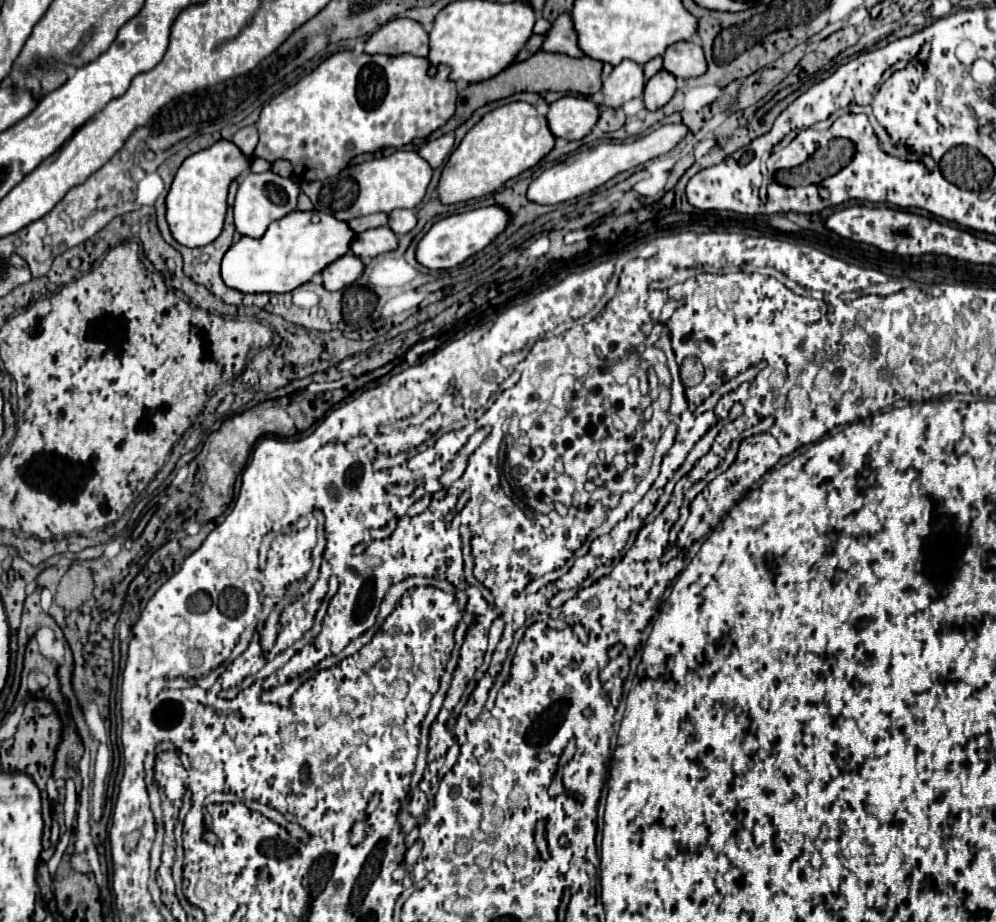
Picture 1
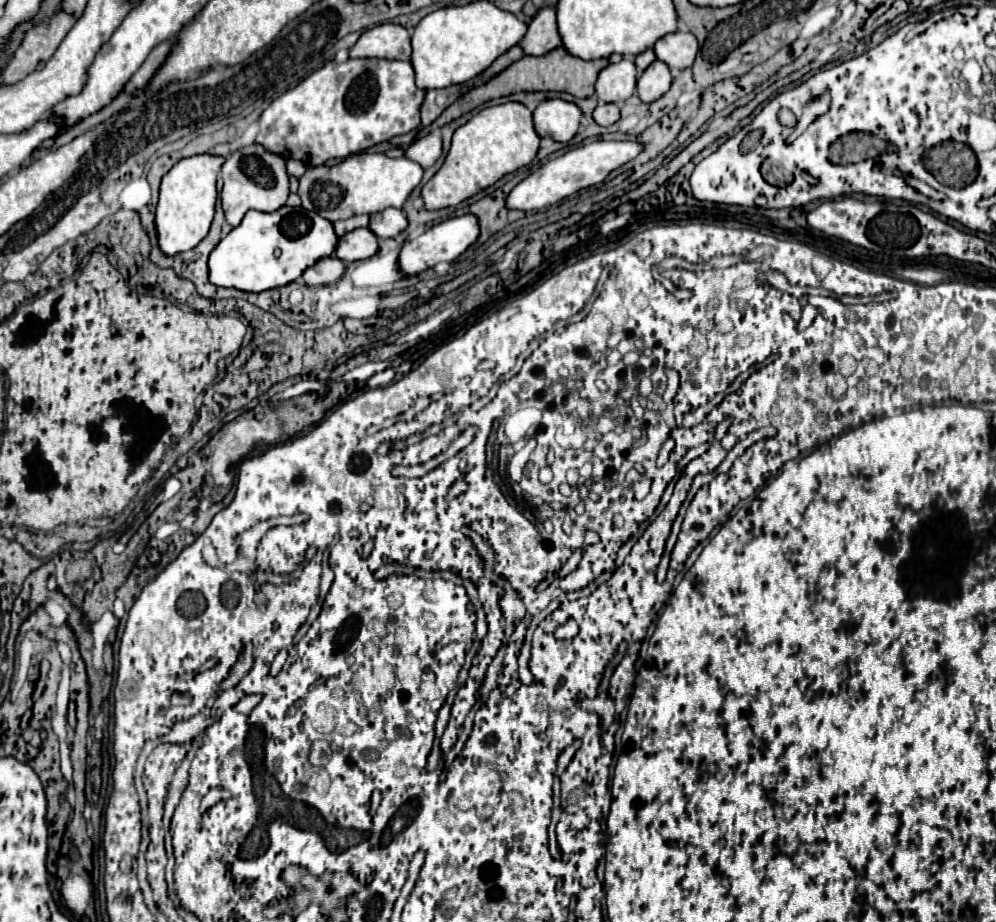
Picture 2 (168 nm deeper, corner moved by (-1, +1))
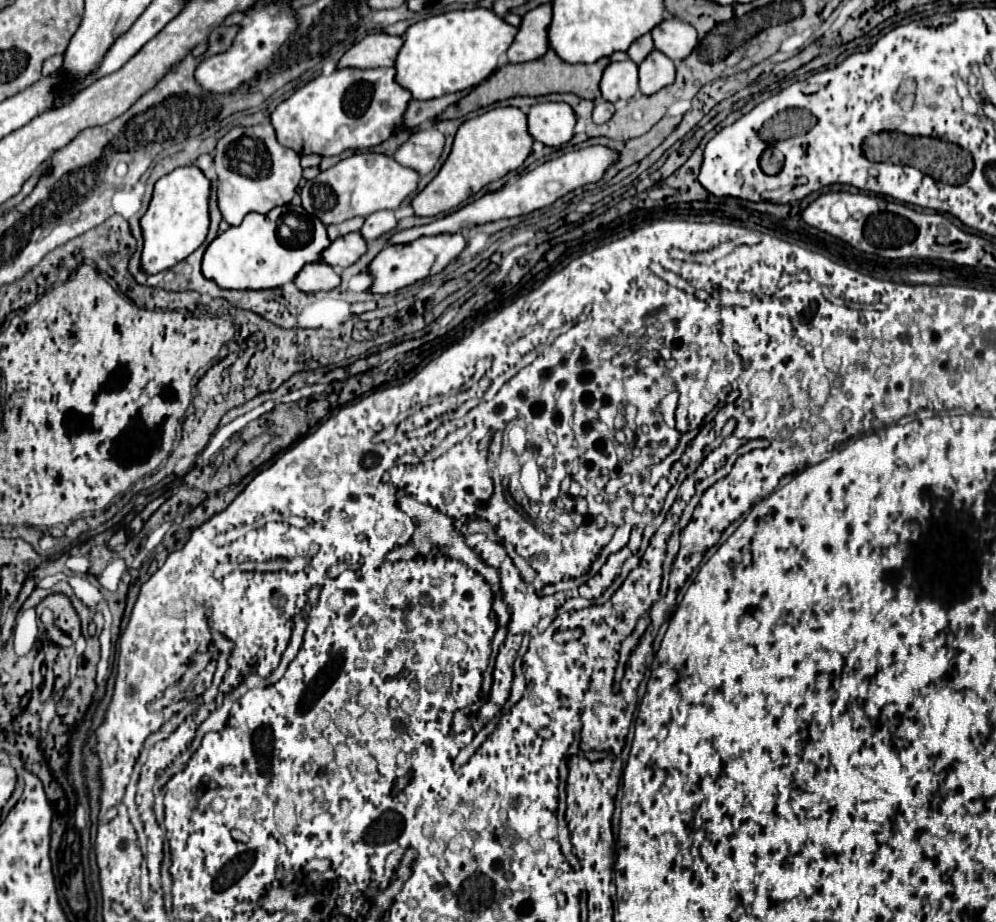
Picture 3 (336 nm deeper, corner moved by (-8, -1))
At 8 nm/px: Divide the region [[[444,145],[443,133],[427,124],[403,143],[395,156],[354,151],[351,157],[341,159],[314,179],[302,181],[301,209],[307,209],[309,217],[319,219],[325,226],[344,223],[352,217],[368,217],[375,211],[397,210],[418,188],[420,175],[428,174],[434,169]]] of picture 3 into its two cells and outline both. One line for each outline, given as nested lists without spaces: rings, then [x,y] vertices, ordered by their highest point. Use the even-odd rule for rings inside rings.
[[[431,124],[423,125],[397,149],[394,159],[405,167],[415,169],[420,175],[425,175],[434,169],[444,145],[445,137],[441,131]]]
[[[354,151],[351,157],[341,159],[314,179],[302,181],[301,209],[307,209],[309,217],[319,219],[325,226],[344,223],[352,217],[368,217],[375,211],[397,210],[418,188],[419,177],[420,173],[401,165],[394,156]]]

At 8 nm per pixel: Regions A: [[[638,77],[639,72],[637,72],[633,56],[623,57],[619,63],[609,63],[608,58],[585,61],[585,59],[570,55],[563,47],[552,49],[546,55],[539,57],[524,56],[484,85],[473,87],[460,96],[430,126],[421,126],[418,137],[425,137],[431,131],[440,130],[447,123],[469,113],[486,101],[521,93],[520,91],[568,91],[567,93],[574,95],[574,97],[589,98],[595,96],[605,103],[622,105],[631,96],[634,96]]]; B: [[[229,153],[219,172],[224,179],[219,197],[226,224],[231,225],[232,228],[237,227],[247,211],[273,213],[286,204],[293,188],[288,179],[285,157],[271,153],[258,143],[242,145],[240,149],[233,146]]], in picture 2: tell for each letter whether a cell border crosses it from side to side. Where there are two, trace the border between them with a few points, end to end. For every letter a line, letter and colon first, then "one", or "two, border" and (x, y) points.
A: two, border (609, 64), (597, 75), (594, 83), (595, 95)
B: one

